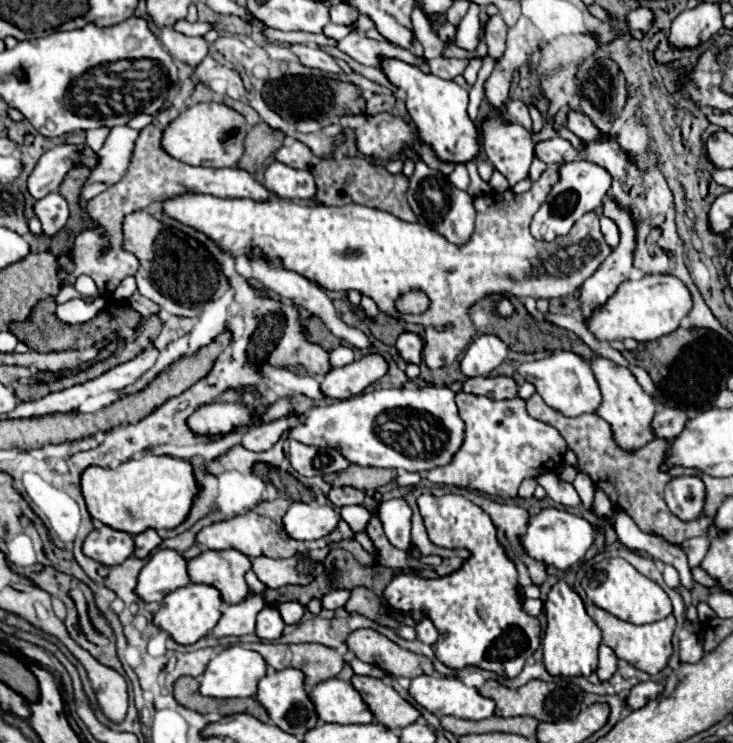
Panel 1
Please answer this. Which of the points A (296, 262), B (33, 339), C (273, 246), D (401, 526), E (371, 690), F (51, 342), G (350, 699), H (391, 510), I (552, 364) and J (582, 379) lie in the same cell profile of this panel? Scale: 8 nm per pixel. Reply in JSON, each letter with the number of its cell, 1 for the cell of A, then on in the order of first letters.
{"A":1,"B":2,"C":1,"D":3,"E":4,"F":2,"G":5,"H":3,"I":6,"J":6}

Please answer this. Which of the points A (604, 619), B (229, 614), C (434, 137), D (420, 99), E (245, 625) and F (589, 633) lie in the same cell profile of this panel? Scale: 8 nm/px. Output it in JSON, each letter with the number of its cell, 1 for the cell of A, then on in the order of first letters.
{"A":1,"B":2,"C":3,"D":3,"E":2,"F":4}

